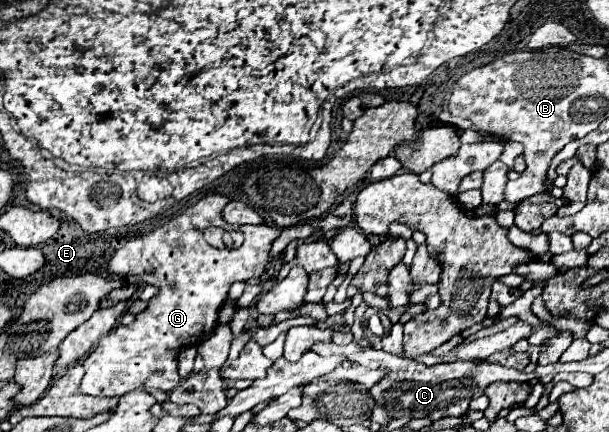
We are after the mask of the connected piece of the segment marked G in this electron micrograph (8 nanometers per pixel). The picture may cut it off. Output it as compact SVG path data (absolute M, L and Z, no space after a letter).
M207 195L181 215L169 219L167 223L159 225L155 231L137 237L117 249L109 263L109 273L113 275L137 275L145 283L159 287L159 295L149 301L149 307L137 315L137 319L131 325L119 325L109 335L105 335L99 345L83 359L85 377L81 381L81 393L93 395L93 397L121 397L125 393L131 393L139 387L157 387L163 391L171 391L179 385L181 377L177 373L177 353L183 347L197 345L205 337L209 337L217 323L217 309L227 299L229 287L235 281L249 281L253 277L261 277L267 263L269 263L269 251L271 243L279 237L277 227L269 225L245 225L245 243L237 247L235 251L227 249L215 249L203 239L203 231L207 227L225 227L227 221L221 217L221 209L231 199L225 195Z

